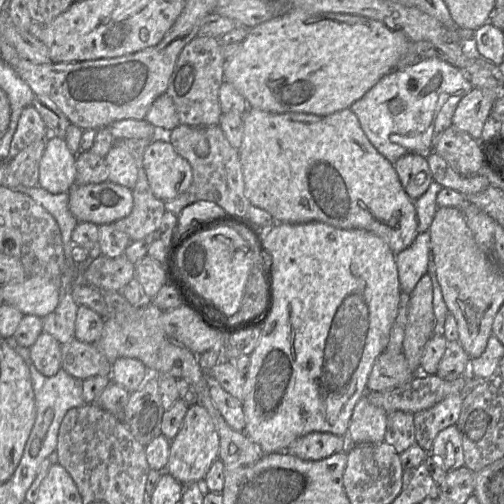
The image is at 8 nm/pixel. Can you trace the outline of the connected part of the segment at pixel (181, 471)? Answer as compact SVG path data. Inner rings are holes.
M198 403L189 406L182 426L170 444L168 465L165 469L183 485L203 480L212 463L218 458L219 435L208 411Z

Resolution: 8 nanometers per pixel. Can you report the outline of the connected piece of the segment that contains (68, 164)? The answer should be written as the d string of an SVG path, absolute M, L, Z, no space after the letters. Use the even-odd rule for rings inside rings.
M50 135L46 140L44 153L39 165L39 186L52 194L68 192L76 184L76 155L73 154L64 138Z

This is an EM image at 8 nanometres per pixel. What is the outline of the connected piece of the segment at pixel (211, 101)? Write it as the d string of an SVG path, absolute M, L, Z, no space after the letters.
M197 35L181 50L166 91L173 100L180 124L193 127L219 124L222 115L219 88L224 81L225 62L220 39L213 36Z

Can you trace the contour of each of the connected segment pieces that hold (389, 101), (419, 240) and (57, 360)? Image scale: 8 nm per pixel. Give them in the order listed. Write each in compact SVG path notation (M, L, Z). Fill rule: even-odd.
M429 57L383 76L349 108L377 151L394 164L406 153L417 153L426 158L434 152L437 137L452 125L459 101L472 88L459 68L439 58Z
M430 233L417 234L415 240L406 249L395 256L400 288L410 294L420 278L427 274L430 251Z
M43 331L29 347L29 352L34 366L41 374L54 376L61 368L61 344L51 334Z

